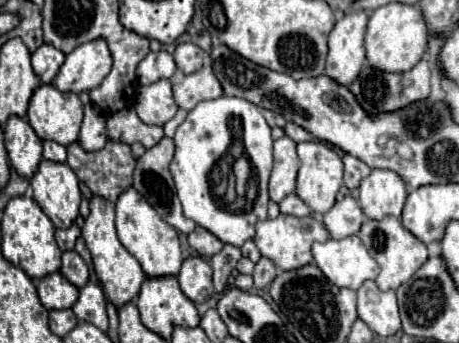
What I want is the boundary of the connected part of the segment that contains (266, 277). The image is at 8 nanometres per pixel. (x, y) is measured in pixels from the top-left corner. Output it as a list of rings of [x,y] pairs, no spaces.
[[[261,257],[261,259],[259,259],[259,263],[255,265],[255,271],[253,271],[255,287],[257,287],[257,289],[269,287],[269,285],[273,283],[273,279],[275,279],[275,275],[277,275],[277,273],[279,273],[279,271],[275,269],[275,265],[273,265],[269,259]]]

